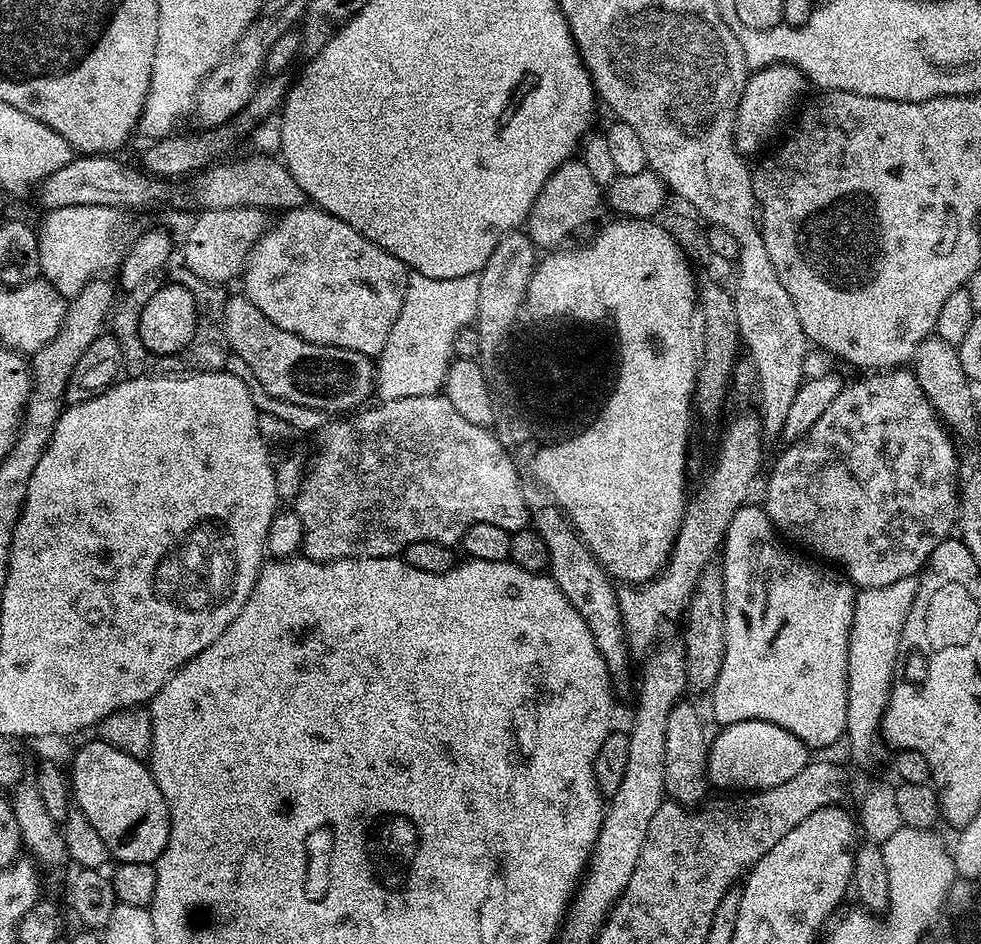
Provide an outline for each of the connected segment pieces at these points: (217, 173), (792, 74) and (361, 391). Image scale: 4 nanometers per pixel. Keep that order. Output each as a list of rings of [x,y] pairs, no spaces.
[[[255,154],[245,160],[236,160],[233,164],[216,162],[203,169],[195,177],[192,192],[200,203],[201,209],[206,208],[263,208],[287,210],[305,207],[306,197],[302,186],[294,182],[294,178],[279,159],[268,154]]]
[[[772,64],[769,68],[755,69],[748,77],[736,108],[736,149],[741,154],[758,151],[771,138],[772,131],[783,122],[784,115],[797,107],[796,99],[803,94],[804,87],[804,75],[793,64]]]
[[[243,294],[229,295],[225,303],[223,329],[231,355],[242,358],[242,362],[250,366],[254,378],[258,378],[258,382],[262,382],[264,389],[274,394],[274,398],[282,398],[298,406],[310,406],[326,414],[348,414],[359,409],[368,395],[373,395],[376,386],[376,365],[373,357],[363,356],[354,350],[342,350],[338,346],[307,344],[302,338],[290,334],[290,330],[274,326],[274,322],[270,322],[270,318],[266,318],[266,314],[262,314],[262,310],[258,310],[258,306],[254,306],[254,302],[250,302]]]

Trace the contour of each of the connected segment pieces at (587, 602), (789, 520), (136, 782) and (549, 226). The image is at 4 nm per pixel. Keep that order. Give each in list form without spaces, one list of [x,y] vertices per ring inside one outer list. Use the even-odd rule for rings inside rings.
[[[560,509],[558,512],[529,512],[528,523],[546,542],[548,567],[552,580],[566,594],[570,606],[582,614],[582,622],[590,626],[590,634],[608,667],[608,675],[617,693],[628,688],[628,639],[624,637],[622,614],[618,610],[617,589],[596,556],[584,544],[584,540],[572,527],[568,517]]]
[[[880,370],[865,376],[868,376],[865,380],[856,380],[853,384],[845,386],[838,394],[838,398],[834,398],[834,402],[826,406],[822,418],[818,418],[818,422],[814,422],[810,430],[806,430],[797,440],[787,445],[788,449],[777,458],[776,465],[768,476],[768,493],[764,496],[765,501],[763,500],[767,514],[772,519],[772,527],[781,537],[787,538],[793,545],[801,544],[796,545],[801,549],[809,548],[804,550],[813,557],[835,566],[857,589],[890,586],[890,582],[898,582],[898,578],[916,576],[927,565],[930,554],[934,554],[937,546],[953,535],[954,525],[958,520],[957,441],[941,424],[926,394],[922,394],[922,386],[918,386],[916,373],[911,370]]]
[[[93,738],[76,752],[70,768],[70,789],[75,807],[89,819],[90,825],[98,832],[99,837],[108,847],[108,855],[113,861],[146,862],[155,864],[156,859],[166,850],[166,842],[170,838],[170,814],[166,806],[166,798],[162,798],[162,790],[158,790],[158,782],[154,782],[152,769],[143,759],[124,753],[104,740]]]
[[[579,158],[568,160],[546,178],[546,186],[538,190],[538,198],[534,198],[532,209],[526,221],[526,233],[537,249],[550,250],[560,240],[564,232],[575,227],[580,220],[587,220],[596,212],[597,199],[602,195],[602,186],[594,182],[590,170],[586,170],[584,161]]]

